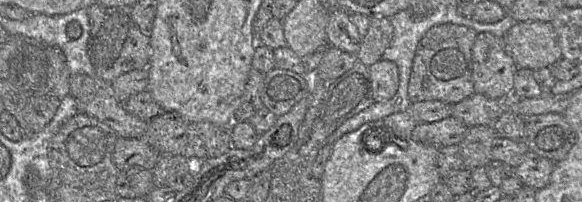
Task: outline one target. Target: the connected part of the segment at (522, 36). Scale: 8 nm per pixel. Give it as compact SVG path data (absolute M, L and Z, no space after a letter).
M516 22L502 37L502 42L517 68L549 68L562 58L551 22Z

